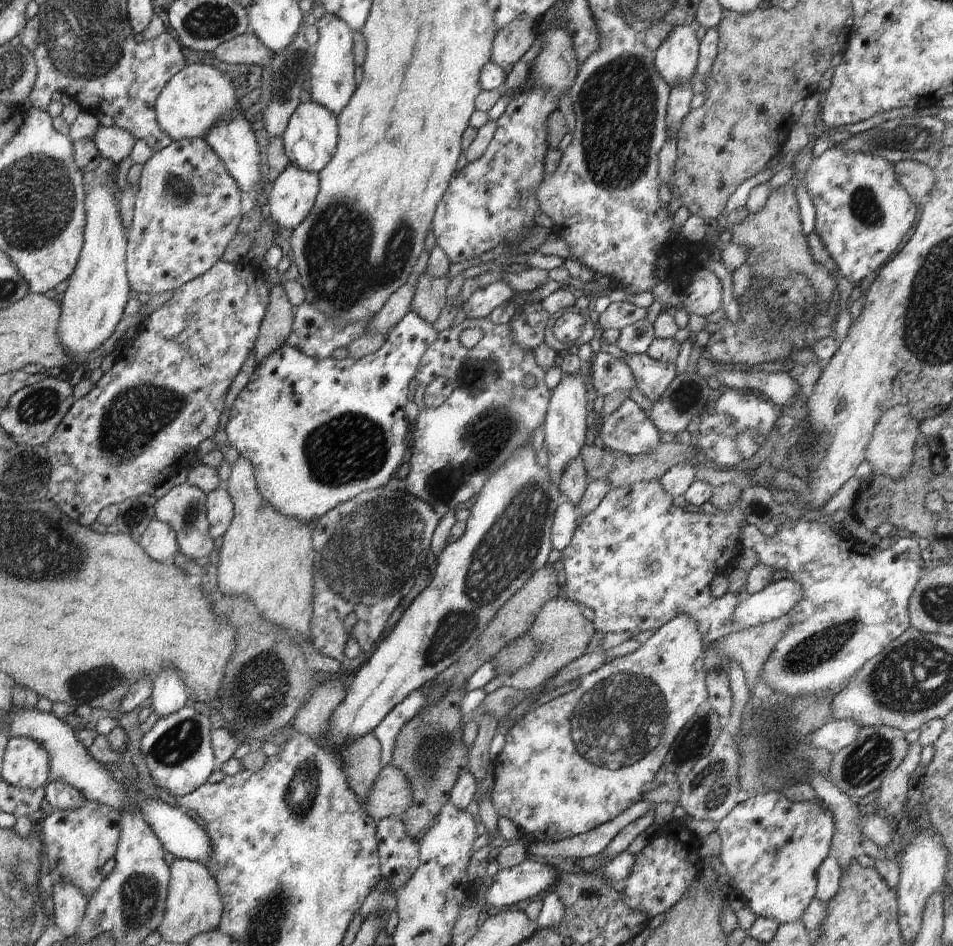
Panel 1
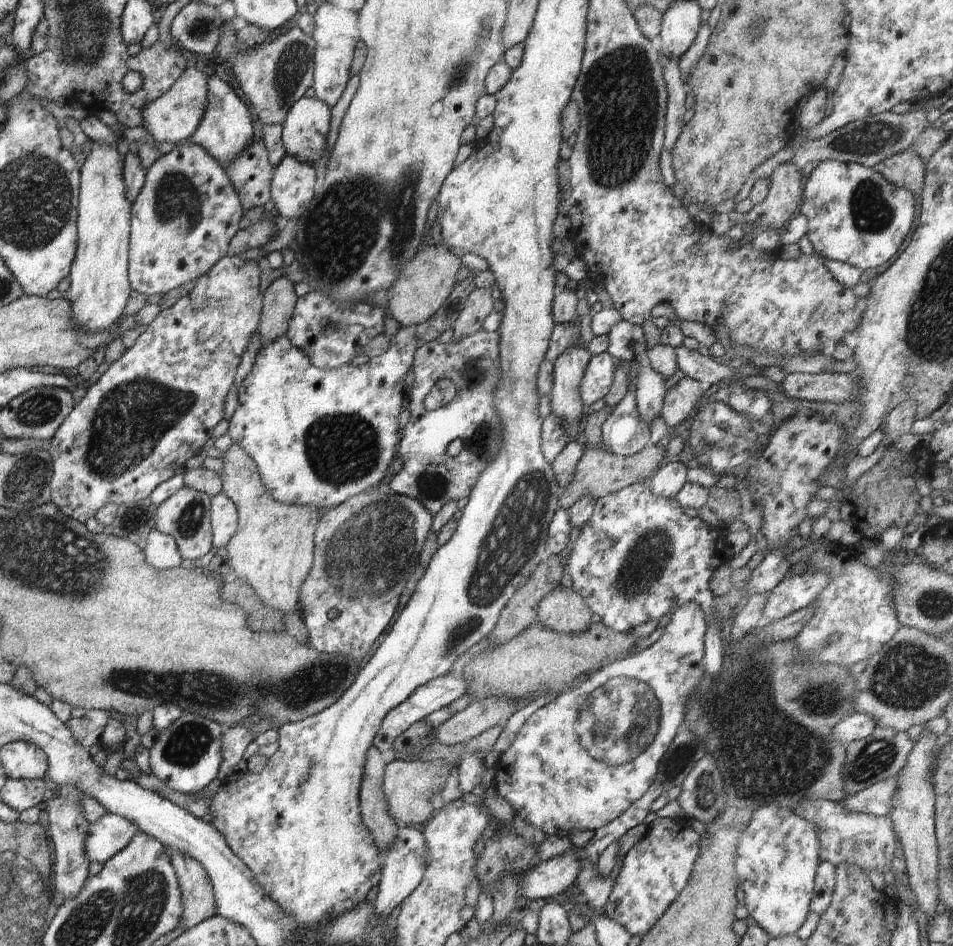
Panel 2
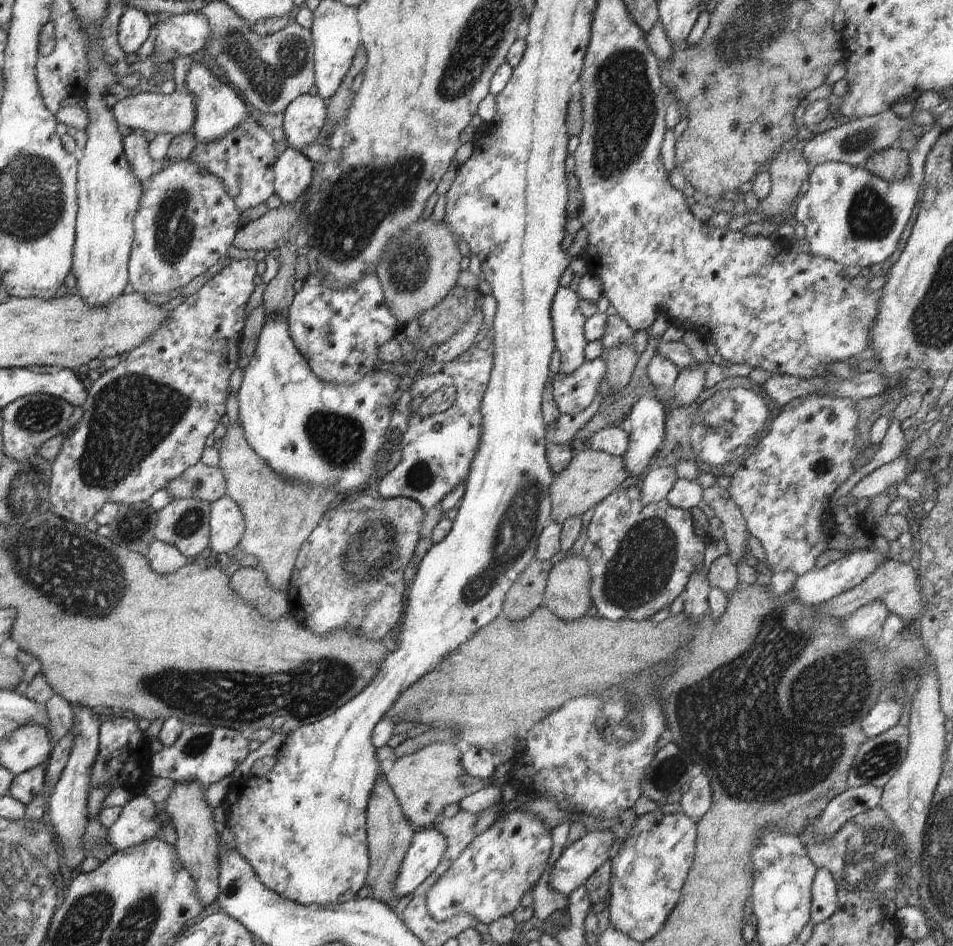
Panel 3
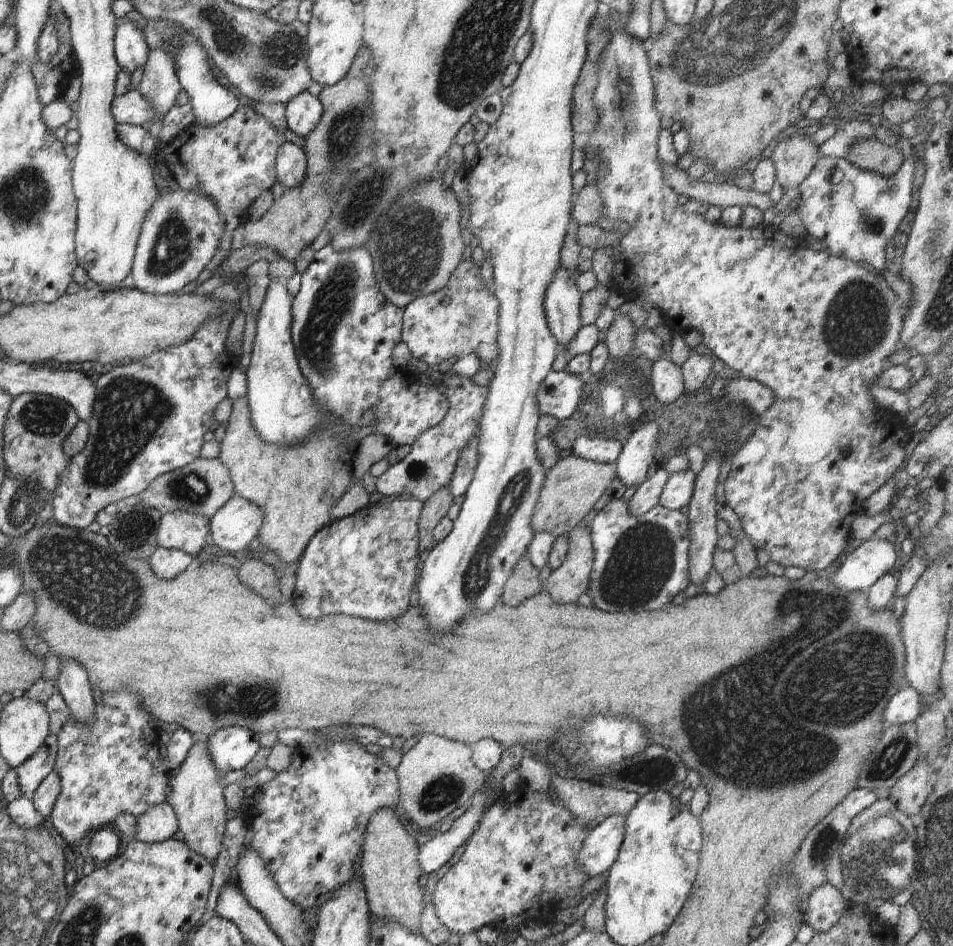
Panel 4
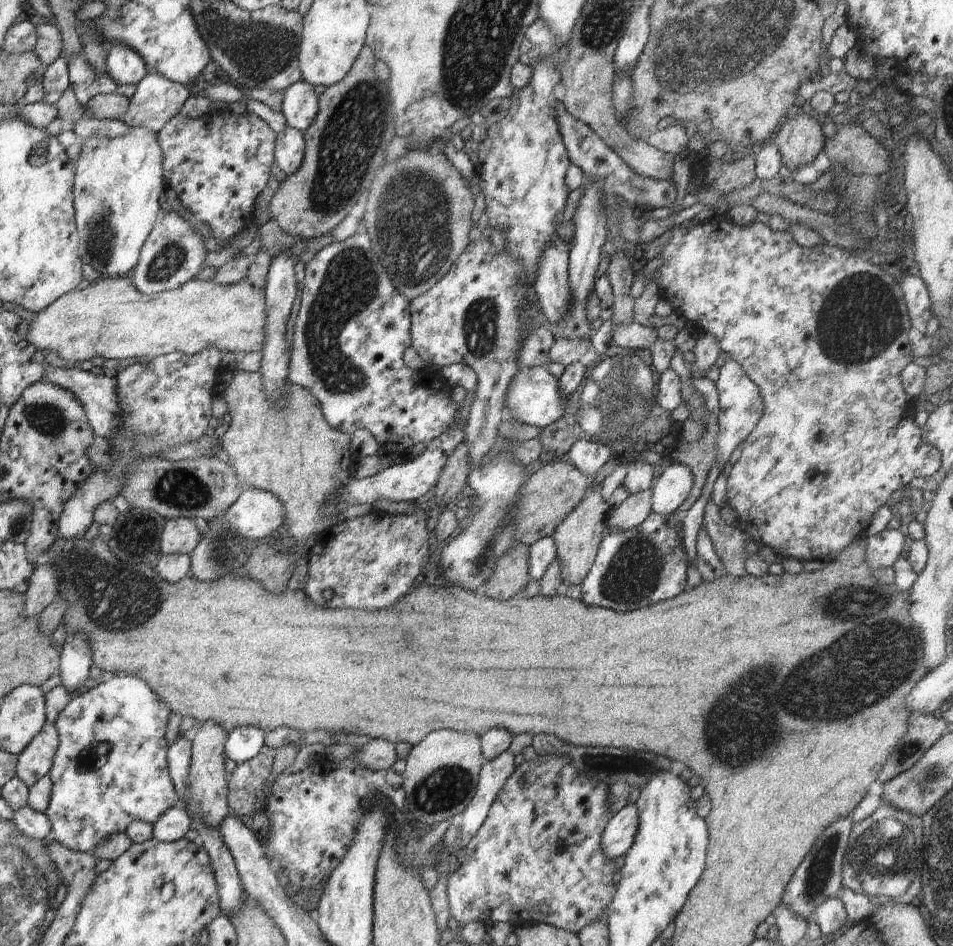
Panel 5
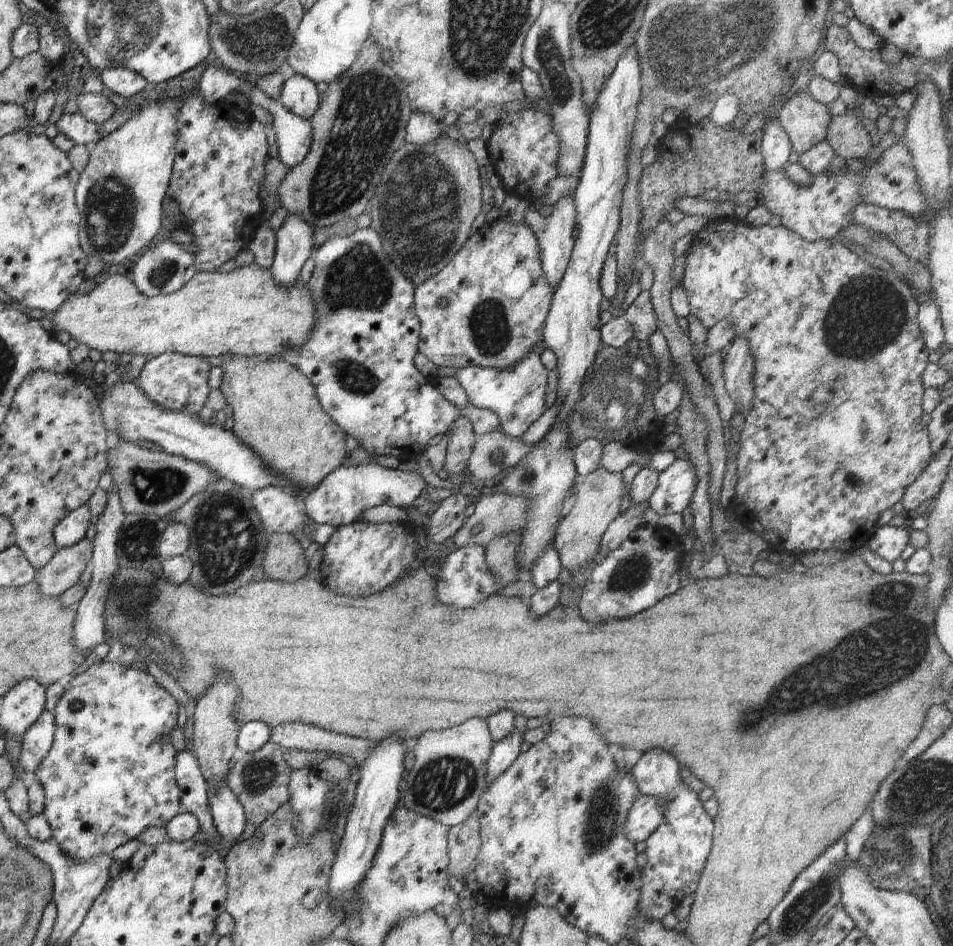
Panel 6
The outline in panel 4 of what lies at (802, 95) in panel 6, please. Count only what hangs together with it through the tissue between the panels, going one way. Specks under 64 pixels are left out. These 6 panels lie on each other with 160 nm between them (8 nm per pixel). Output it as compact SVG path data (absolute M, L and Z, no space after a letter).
M797 132L777 142L773 147L770 158L775 166L776 180L786 192L792 193L798 190L799 184L812 172L820 157L819 146L805 134Z

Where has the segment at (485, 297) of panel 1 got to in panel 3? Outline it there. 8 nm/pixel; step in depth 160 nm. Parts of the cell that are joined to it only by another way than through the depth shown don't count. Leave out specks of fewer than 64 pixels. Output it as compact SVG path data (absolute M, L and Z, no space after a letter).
M482 311L474 313L460 331L454 333L450 340L438 346L432 356L433 360L447 363L462 356L475 342L478 332L483 327L482 320L484 320Z

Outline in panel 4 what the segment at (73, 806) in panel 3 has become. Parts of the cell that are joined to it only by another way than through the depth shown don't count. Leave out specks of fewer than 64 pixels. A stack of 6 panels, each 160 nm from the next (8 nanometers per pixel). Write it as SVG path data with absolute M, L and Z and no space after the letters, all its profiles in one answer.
M74 659L60 663L56 685L70 709L74 722L90 722L96 702L86 669Z

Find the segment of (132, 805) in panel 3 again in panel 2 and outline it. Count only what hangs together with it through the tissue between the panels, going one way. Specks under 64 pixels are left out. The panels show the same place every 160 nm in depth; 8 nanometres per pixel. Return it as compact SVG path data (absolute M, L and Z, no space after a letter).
M106 813L97 823L89 824L85 838L85 853L89 862L110 860L140 831L134 821L116 813Z

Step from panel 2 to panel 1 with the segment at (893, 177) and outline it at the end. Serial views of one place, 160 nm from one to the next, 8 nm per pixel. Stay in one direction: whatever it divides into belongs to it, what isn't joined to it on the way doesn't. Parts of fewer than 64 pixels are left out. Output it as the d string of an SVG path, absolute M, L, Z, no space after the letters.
M915 160L895 162L893 171L897 182L908 192L915 204L928 196L936 180L934 168Z

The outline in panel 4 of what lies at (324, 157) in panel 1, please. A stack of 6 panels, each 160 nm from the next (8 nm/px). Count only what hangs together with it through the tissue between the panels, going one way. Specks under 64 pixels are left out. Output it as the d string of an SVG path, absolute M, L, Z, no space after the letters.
M309 91L298 93L285 104L285 121L287 128L294 134L304 137L316 128L321 119L323 106L318 96Z

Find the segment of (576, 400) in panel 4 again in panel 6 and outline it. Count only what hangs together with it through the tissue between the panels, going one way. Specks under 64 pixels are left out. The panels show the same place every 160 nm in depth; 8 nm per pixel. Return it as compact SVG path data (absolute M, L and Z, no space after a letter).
M532 351L514 368L506 368L506 370L478 366L458 368L455 378L464 388L471 404L498 414L499 431L506 436L519 438L519 436L523 437L528 428L545 412L548 374L549 371L542 365L540 355Z

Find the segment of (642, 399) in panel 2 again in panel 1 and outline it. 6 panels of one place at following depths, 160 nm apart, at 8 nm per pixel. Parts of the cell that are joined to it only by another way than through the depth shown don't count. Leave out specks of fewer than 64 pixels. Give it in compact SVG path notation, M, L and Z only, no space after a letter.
M646 353L626 355L625 363L635 378L635 386L642 396L654 405L675 379L675 363L663 363Z

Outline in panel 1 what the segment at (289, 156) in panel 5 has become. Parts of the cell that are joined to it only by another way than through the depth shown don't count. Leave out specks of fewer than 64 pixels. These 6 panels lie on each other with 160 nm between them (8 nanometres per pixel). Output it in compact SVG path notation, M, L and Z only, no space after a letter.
M288 165L274 180L272 190L269 194L268 202L270 206L270 214L274 224L281 226L282 230L292 230L296 228L308 216L310 210L316 202L319 193L319 173L306 172L294 165Z

